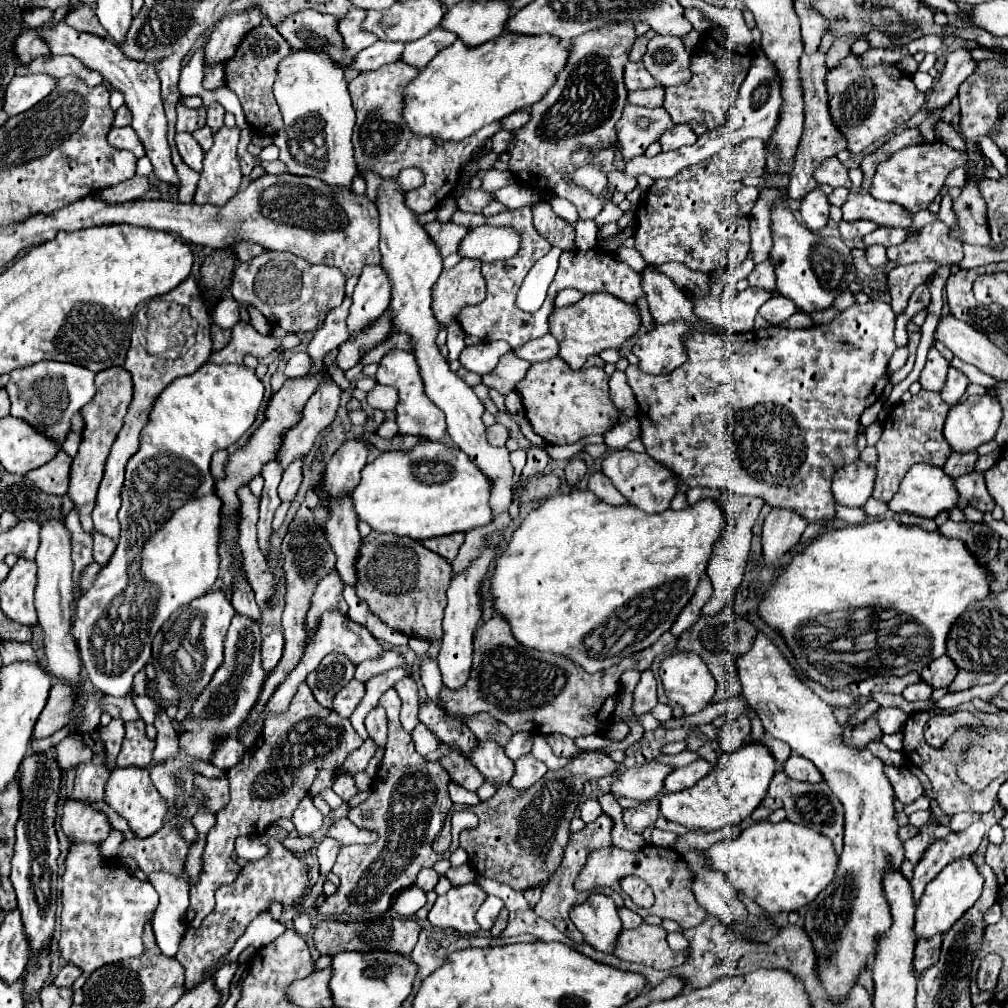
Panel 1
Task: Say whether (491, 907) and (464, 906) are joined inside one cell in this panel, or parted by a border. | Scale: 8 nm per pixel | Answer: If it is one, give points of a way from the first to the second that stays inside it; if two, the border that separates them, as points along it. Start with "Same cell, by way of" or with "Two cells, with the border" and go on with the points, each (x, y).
Two cells, with the border (481, 929), (480, 924), (476, 921), (475, 914), (477, 913), (477, 910), (482, 906), (482, 903), (484, 903), (484, 901), (487, 899), (487, 896)

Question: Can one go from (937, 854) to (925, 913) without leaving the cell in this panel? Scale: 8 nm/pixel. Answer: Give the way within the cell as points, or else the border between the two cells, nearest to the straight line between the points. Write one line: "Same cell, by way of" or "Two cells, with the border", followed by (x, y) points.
Two cells, with the border (915, 902), (919, 902), (928, 883), (931, 883), (932, 879), (935, 879), (936, 875), (939, 875), (944, 867), (957, 860), (972, 858)

